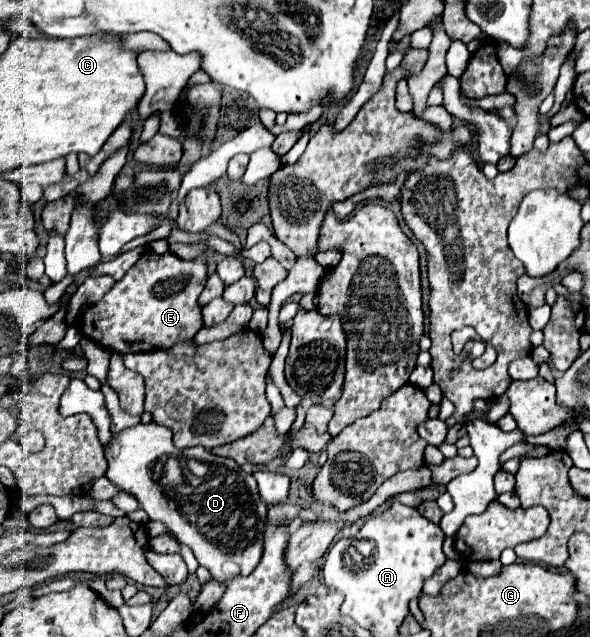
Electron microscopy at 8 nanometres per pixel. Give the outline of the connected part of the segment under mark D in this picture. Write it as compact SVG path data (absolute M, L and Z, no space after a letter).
M137 424L113 434L111 442L103 450L107 460L105 476L117 484L121 492L137 498L139 506L149 514L151 520L163 522L179 542L187 544L201 566L205 566L215 580L223 580L223 566L227 562L239 566L241 576L249 576L261 560L263 532L267 524L267 504L257 492L257 482L251 474L243 472L233 460L211 454L209 450L185 448L179 450L171 442L171 430L159 424Z

